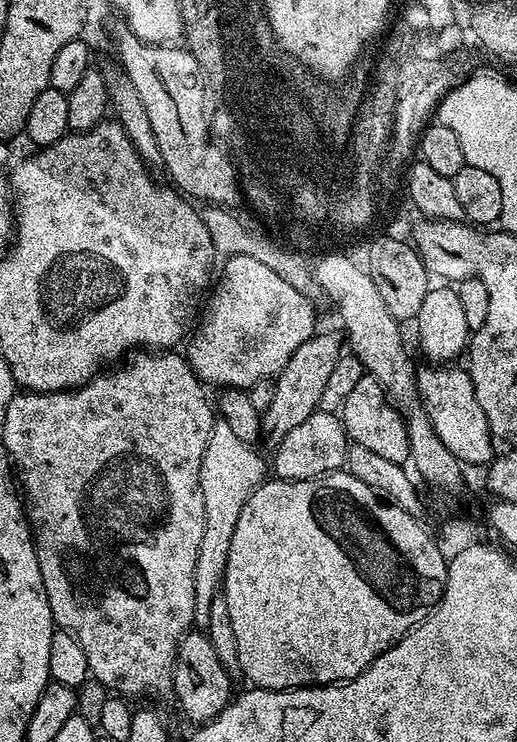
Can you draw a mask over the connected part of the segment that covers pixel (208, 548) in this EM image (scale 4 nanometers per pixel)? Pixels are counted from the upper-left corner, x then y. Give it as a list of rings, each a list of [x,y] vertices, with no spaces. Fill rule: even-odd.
[[[217,419],[210,442],[206,442],[200,471],[204,529],[202,546],[198,546],[198,562],[194,566],[194,624],[200,630],[207,629],[210,605],[222,590],[226,558],[230,558],[230,542],[234,538],[234,526],[238,526],[238,514],[242,514],[242,506],[246,506],[250,494],[254,494],[256,487],[266,479],[266,460],[256,450],[253,445],[242,442],[242,438],[237,438],[222,419]]]

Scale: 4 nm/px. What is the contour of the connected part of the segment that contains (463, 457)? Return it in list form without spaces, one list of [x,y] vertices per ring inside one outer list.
[[[417,367],[416,385],[422,398],[422,406],[426,406],[426,414],[430,414],[430,426],[434,426],[434,434],[442,438],[442,446],[446,446],[446,450],[450,450],[450,454],[454,454],[461,465],[491,464],[494,459],[492,427],[486,422],[486,414],[482,414],[482,406],[478,403],[478,394],[474,394],[474,382],[467,367]]]

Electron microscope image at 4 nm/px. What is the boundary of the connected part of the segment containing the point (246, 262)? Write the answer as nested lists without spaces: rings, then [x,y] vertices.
[[[245,256],[227,257],[223,264],[224,269],[221,272],[219,269],[206,307],[187,341],[186,359],[193,374],[205,385],[221,384],[219,387],[224,390],[247,390],[254,386],[254,382],[271,380],[280,375],[286,362],[290,362],[290,354],[294,354],[294,350],[298,350],[298,346],[302,346],[302,342],[309,340],[317,331],[316,312],[308,301],[309,297],[286,282],[286,278],[274,274],[270,266]]]

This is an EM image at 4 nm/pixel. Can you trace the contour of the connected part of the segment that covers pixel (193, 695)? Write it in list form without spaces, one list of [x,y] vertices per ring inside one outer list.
[[[189,630],[180,639],[176,651],[176,661],[172,667],[172,691],[180,708],[199,726],[218,716],[234,695],[233,677],[218,662],[218,654],[214,654],[214,646],[207,634],[200,630]]]

